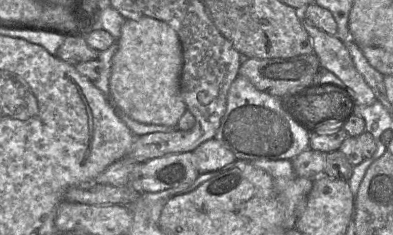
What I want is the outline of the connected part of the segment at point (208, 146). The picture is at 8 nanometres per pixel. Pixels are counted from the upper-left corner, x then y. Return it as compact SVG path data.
M216 138L207 140L193 151L196 167L200 173L216 172L236 160L234 153Z

